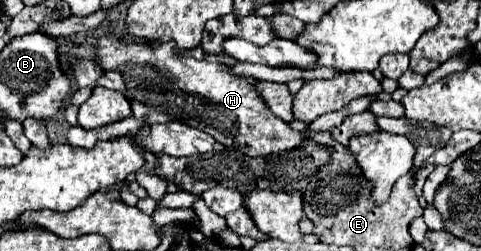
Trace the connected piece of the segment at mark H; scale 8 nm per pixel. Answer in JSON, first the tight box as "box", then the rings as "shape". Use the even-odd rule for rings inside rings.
{"box":[95,35,303,157],"shape":[[[103,35],[95,45],[95,63],[103,71],[95,85],[121,91],[131,103],[133,115],[147,123],[169,123],[173,119],[201,129],[227,149],[249,157],[297,149],[303,135],[275,117],[255,89],[253,77],[237,77],[219,63],[197,61],[189,53],[177,51],[173,43],[121,43],[113,35]]]}

